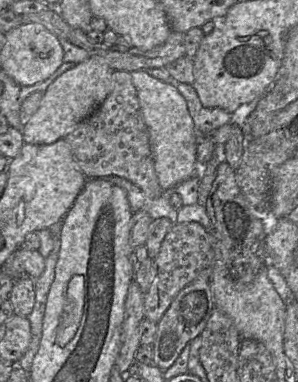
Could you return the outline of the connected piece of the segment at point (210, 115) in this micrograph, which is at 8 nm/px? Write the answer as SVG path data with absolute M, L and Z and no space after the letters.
M177 83L177 90L186 101L188 112L193 119L196 138L209 137L211 132L220 126L233 123L236 115L222 108L206 108L201 104L197 92L192 85Z

